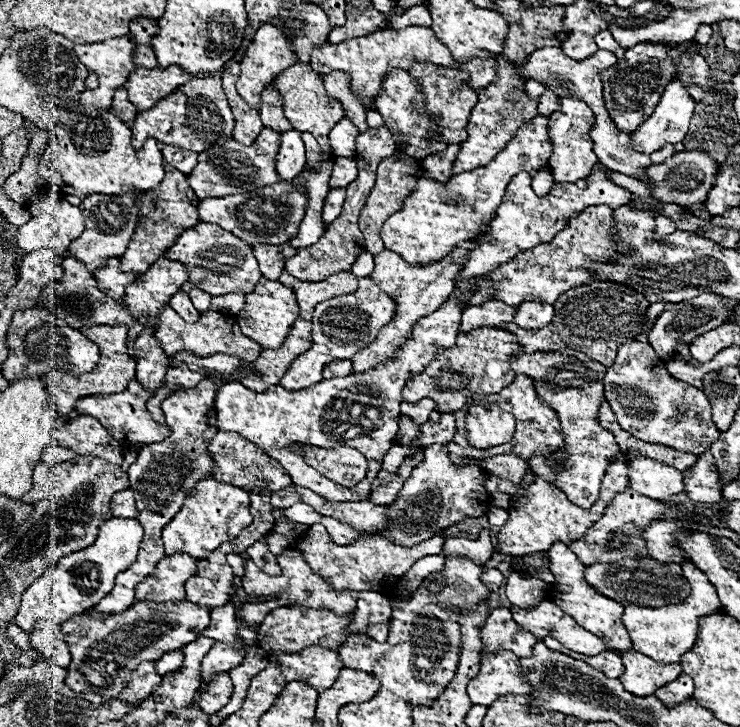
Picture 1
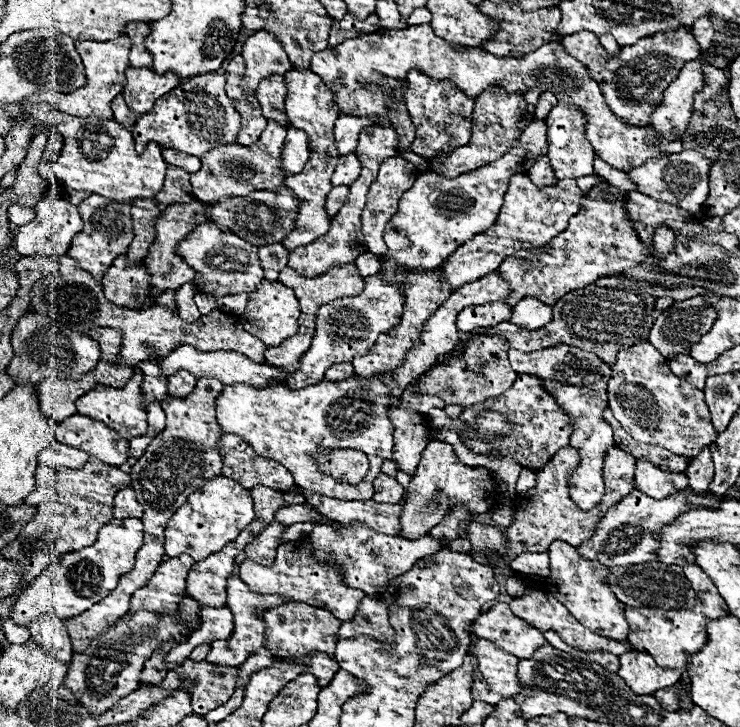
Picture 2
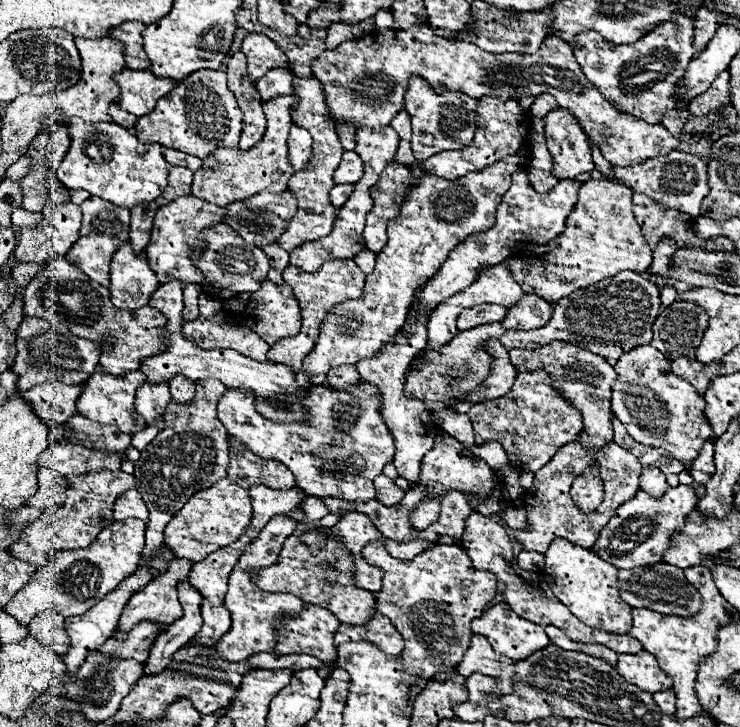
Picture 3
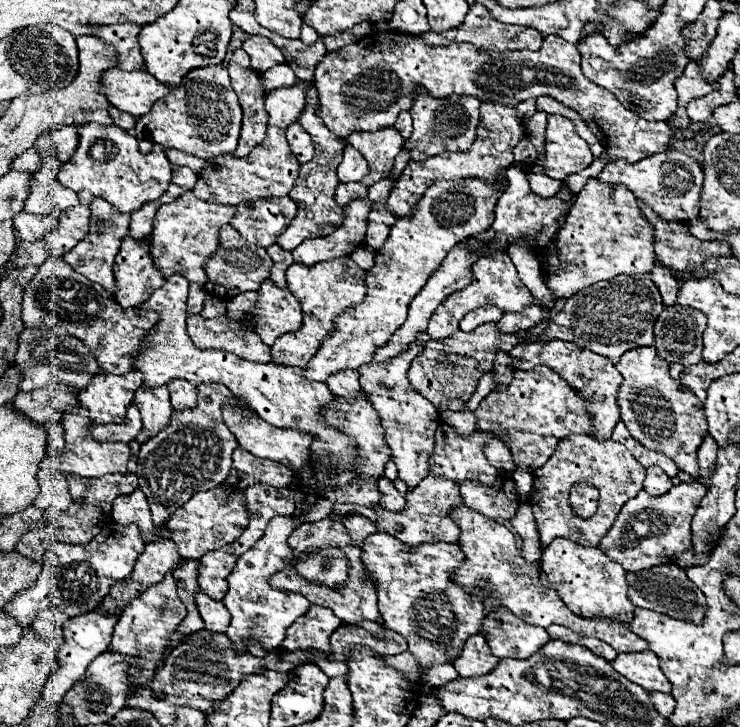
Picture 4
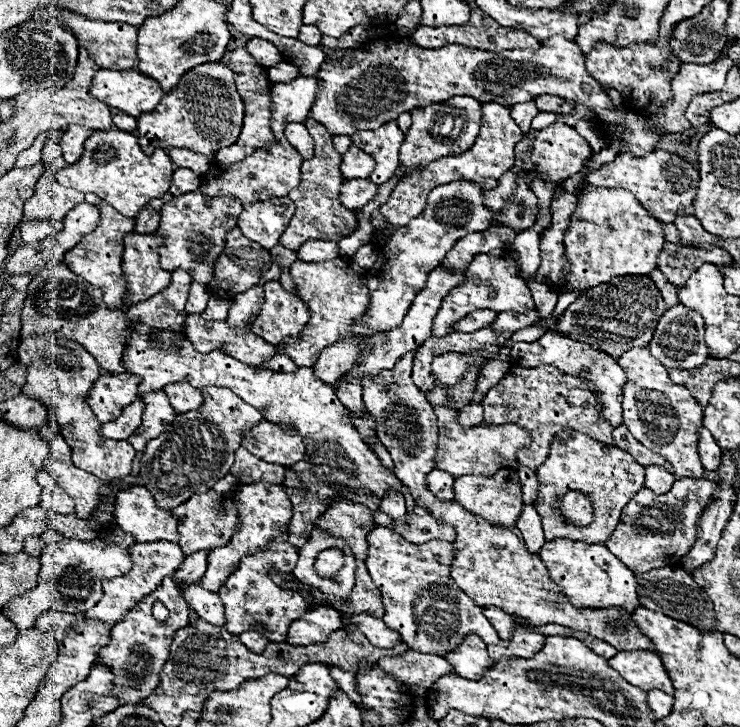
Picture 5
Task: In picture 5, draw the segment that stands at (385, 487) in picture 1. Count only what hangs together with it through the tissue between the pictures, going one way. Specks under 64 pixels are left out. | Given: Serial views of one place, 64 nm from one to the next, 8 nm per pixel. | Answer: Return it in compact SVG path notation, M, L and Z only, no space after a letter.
M388 492L382 502L380 502L380 510L384 514L388 514L390 518L402 518L406 514L406 500L404 496L400 496L398 492Z

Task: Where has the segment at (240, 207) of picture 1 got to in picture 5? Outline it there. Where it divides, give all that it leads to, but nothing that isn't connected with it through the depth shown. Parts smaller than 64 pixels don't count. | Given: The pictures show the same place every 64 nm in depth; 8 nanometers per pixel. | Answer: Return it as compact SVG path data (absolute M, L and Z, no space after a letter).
M288 198L244 204L244 210L238 218L238 228L246 238L270 250L274 248L274 244L278 244L282 232L286 230L286 224L290 224L290 220L294 218L294 212L296 208Z

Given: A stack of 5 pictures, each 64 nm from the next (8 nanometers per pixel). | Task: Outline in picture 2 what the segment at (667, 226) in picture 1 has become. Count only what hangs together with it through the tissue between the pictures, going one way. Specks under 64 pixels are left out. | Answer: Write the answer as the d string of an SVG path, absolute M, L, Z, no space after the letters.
M658 228L656 236L654 236L654 244L652 244L652 252L658 260L662 260L666 254L670 254L674 250L674 232L666 230L666 228Z

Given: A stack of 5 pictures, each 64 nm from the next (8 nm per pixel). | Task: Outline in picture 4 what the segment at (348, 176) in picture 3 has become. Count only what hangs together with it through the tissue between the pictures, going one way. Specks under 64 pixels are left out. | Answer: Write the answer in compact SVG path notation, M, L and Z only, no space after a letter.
M352 146L344 148L344 158L338 166L338 178L340 182L360 182L368 174L368 162L366 158Z

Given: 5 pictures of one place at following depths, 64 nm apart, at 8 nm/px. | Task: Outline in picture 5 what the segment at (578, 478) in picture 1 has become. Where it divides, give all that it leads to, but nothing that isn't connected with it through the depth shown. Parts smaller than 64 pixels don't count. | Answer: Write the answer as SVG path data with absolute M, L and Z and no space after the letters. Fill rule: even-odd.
M546 330L544 336L538 338L536 342L514 344L510 360L522 368L536 368L538 364L554 364L558 370L562 370L566 374L582 374L582 372L588 374L590 388L598 390L598 396L600 396L598 404L602 408L602 416L614 426L622 424L622 404L620 404L622 396L620 396L620 392L622 392L622 386L626 384L626 372L622 372L620 364L610 354L606 354L602 350L594 350L590 344L572 340L572 338L562 336L554 330ZM566 492L564 496L558 498L556 506L568 524L584 526L584 524L590 524L590 520L592 520L592 504L580 492Z

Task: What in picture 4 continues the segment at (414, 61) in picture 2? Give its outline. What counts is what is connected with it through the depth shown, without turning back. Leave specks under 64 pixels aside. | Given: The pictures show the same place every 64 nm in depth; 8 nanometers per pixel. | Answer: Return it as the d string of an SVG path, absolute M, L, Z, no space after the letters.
M406 32L370 34L352 46L340 48L338 52L328 52L314 70L314 86L318 90L318 116L330 128L330 132L334 132L338 138L348 138L354 130L378 130L378 128L392 126L400 112L410 110L412 94L416 94L418 88L426 90L428 96L434 96L434 98L446 98L448 94L458 94L458 96L466 94L478 100L494 100L494 102L512 104L512 106L528 98L554 96L564 106L580 114L580 118L598 136L598 140L602 142L602 146L606 148L612 160L624 158L630 164L646 156L652 156L654 152L666 152L672 138L672 130L666 122L648 122L640 118L638 114L626 110L610 92L586 80L586 76L580 70L580 52L576 44L570 44L560 36L546 36L538 52L530 52L530 50L486 52L472 44L458 44L458 42L452 42L448 46L428 48L426 44L422 44L420 36L406 34Z

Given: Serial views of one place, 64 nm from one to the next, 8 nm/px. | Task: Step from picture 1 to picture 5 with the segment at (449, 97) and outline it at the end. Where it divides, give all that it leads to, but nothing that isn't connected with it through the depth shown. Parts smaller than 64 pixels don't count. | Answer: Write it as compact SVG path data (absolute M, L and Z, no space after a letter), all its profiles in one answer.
M454 96L446 102L438 102L432 106L420 106L414 108L412 112L412 126L406 132L404 144L400 148L400 178L410 176L410 172L418 172L422 166L446 158L446 156L456 156L466 152L480 128L480 102L470 98L470 96Z

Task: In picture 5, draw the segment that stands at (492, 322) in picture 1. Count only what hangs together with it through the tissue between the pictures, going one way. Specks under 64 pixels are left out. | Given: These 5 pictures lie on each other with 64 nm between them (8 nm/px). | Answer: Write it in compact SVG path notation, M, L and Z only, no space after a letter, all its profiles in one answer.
M488 308L474 310L474 312L470 312L470 314L462 318L460 322L456 322L452 328L458 330L458 332L474 332L474 330L478 330L482 326L490 326L496 320L496 316L498 314L494 310L488 310Z

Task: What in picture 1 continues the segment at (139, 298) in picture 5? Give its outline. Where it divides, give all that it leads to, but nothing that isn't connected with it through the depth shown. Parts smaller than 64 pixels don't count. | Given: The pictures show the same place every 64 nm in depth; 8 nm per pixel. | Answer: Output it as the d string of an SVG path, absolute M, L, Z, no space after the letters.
M110 258L102 270L94 272L94 278L98 280L98 288L110 296L112 300L120 302L124 300L124 294L126 294L126 286L134 284L134 280L138 280L140 276L138 274L128 274L128 272L122 272L120 270L120 260L118 258Z

